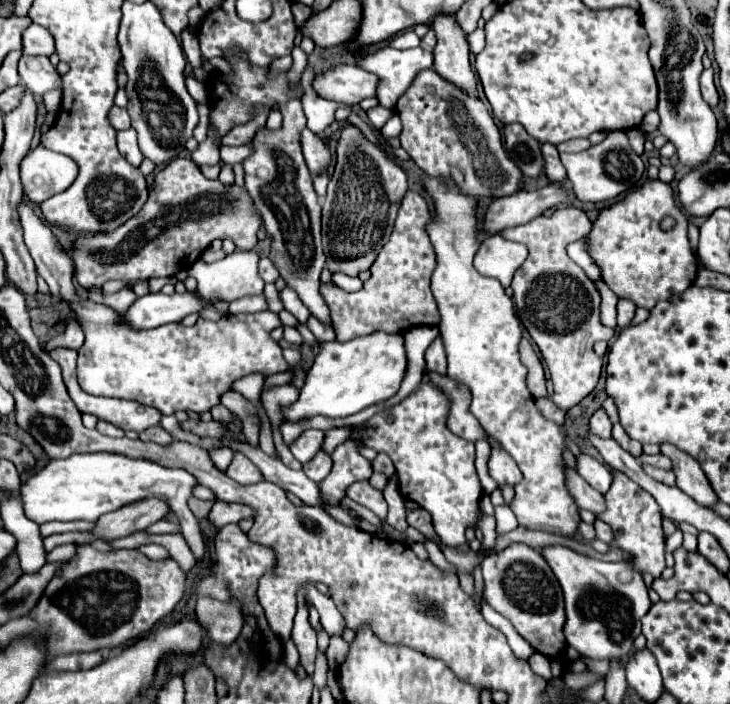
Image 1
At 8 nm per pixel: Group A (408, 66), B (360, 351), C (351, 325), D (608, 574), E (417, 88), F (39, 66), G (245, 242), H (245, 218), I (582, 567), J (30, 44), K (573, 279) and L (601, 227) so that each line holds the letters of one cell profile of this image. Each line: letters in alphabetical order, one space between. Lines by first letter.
A
B
C
D I
E
F
G H
J
K
L

